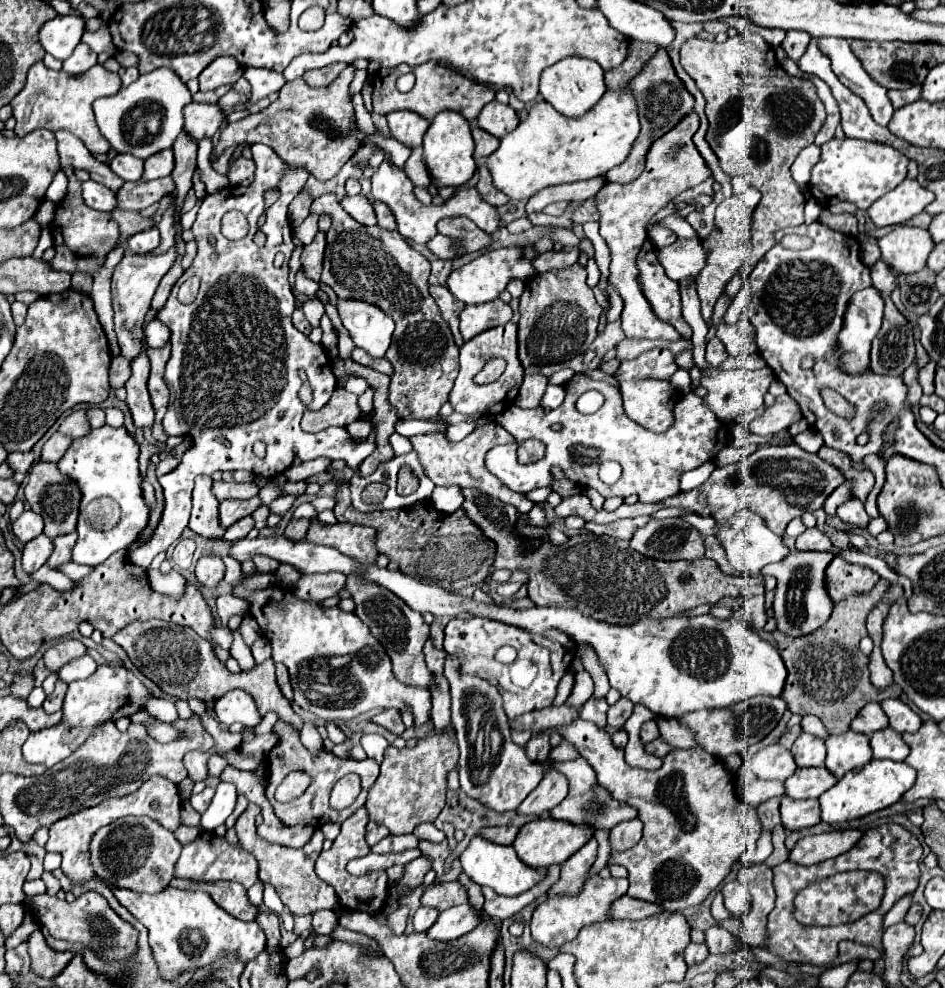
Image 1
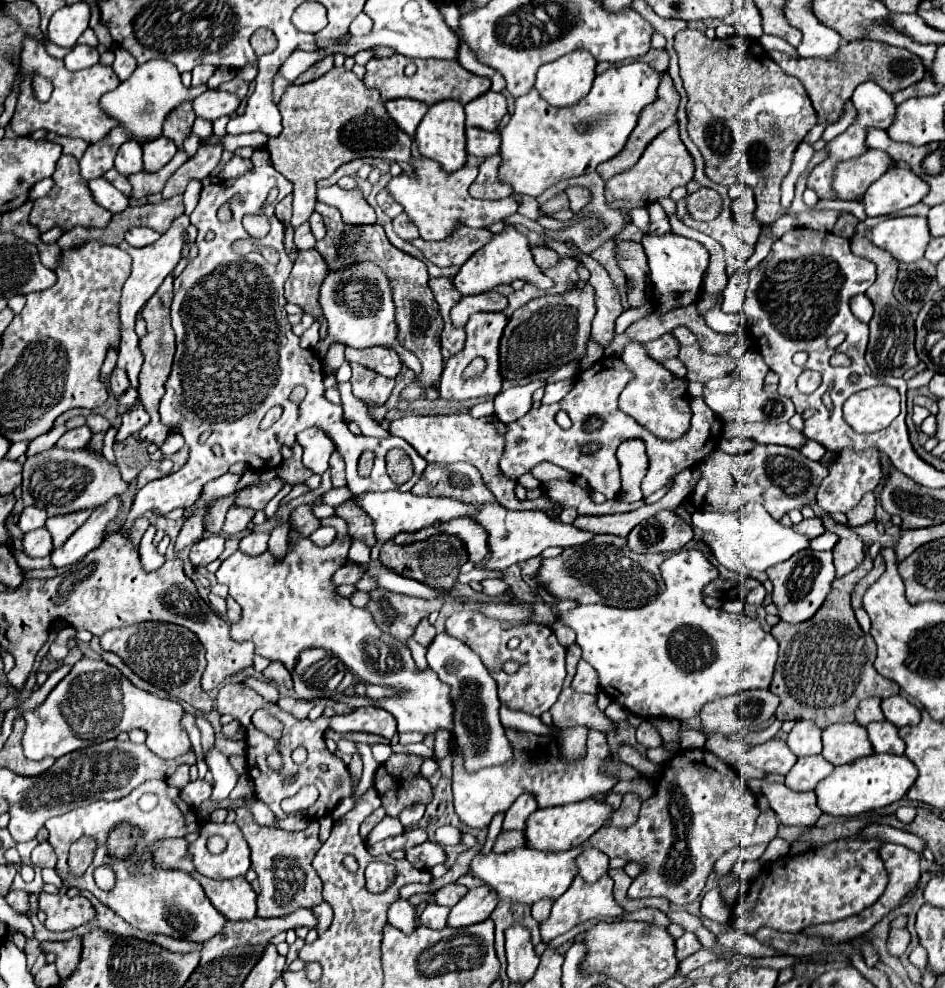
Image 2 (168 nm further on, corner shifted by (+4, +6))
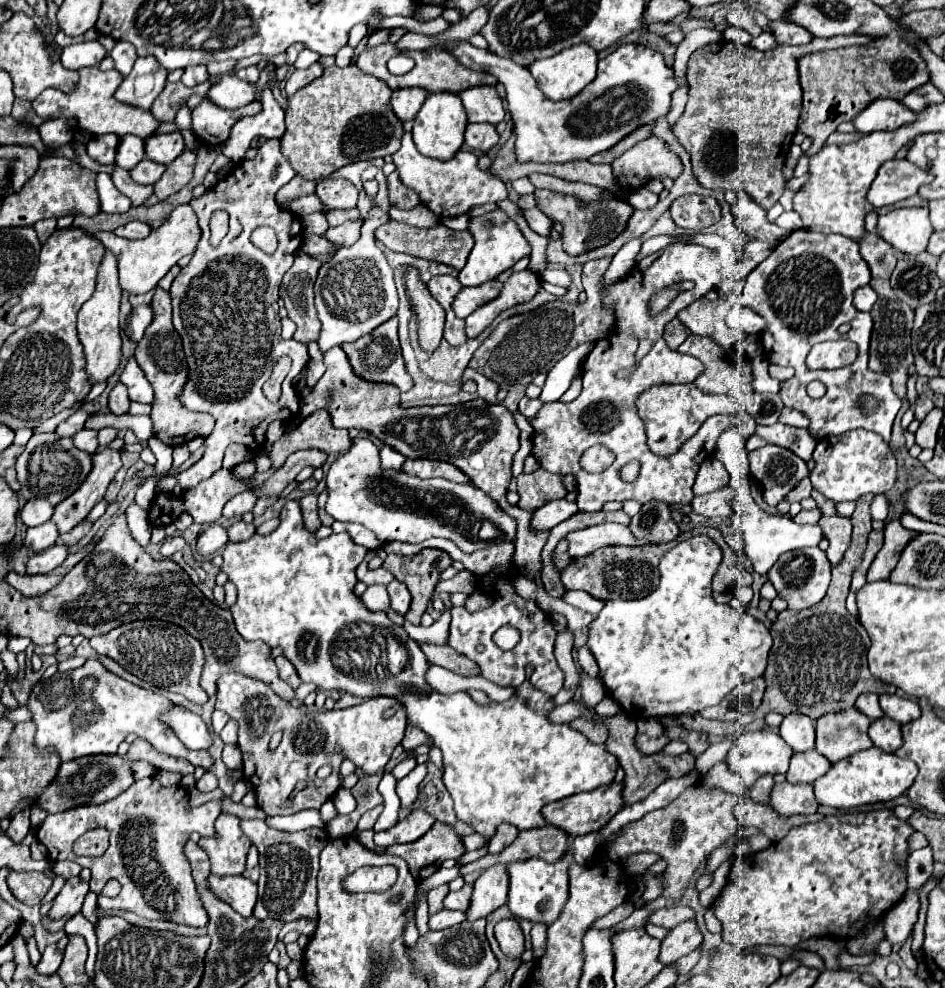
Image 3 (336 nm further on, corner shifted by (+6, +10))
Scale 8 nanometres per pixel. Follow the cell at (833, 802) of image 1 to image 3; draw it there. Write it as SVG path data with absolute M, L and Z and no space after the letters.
M873 746L869 750L861 750L849 758L835 762L827 774L823 774L817 782L813 782L813 790L819 804L847 810L861 804L887 802L905 794L907 788L913 784L915 776L917 776L917 766L911 760L887 754L881 748Z

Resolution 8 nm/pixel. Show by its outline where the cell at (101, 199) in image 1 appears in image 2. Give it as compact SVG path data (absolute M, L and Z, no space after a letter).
M95 178L89 180L89 188L93 192L93 198L99 206L103 206L105 210L109 210L111 214L123 212L129 206L129 198L119 192L111 182L107 182L105 178Z

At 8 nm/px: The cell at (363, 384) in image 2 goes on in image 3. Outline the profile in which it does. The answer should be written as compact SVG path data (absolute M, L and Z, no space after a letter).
M341 346L331 348L323 354L327 372L313 388L309 398L301 402L301 416L309 416L315 410L327 406L331 420L337 428L363 428L371 430L377 438L387 444L397 446L399 452L405 452L407 458L431 458L445 460L461 468L477 488L481 488L489 498L493 498L509 516L517 520L515 567L521 573L540 572L542 568L541 551L548 539L550 530L531 530L531 520L535 510L523 510L507 502L507 486L511 480L511 462L513 454L519 450L519 428L511 418L511 412L503 404L487 404L477 398L457 406L421 406L421 408L401 408L399 406L400 390L393 384L367 382L359 378L349 358Z

